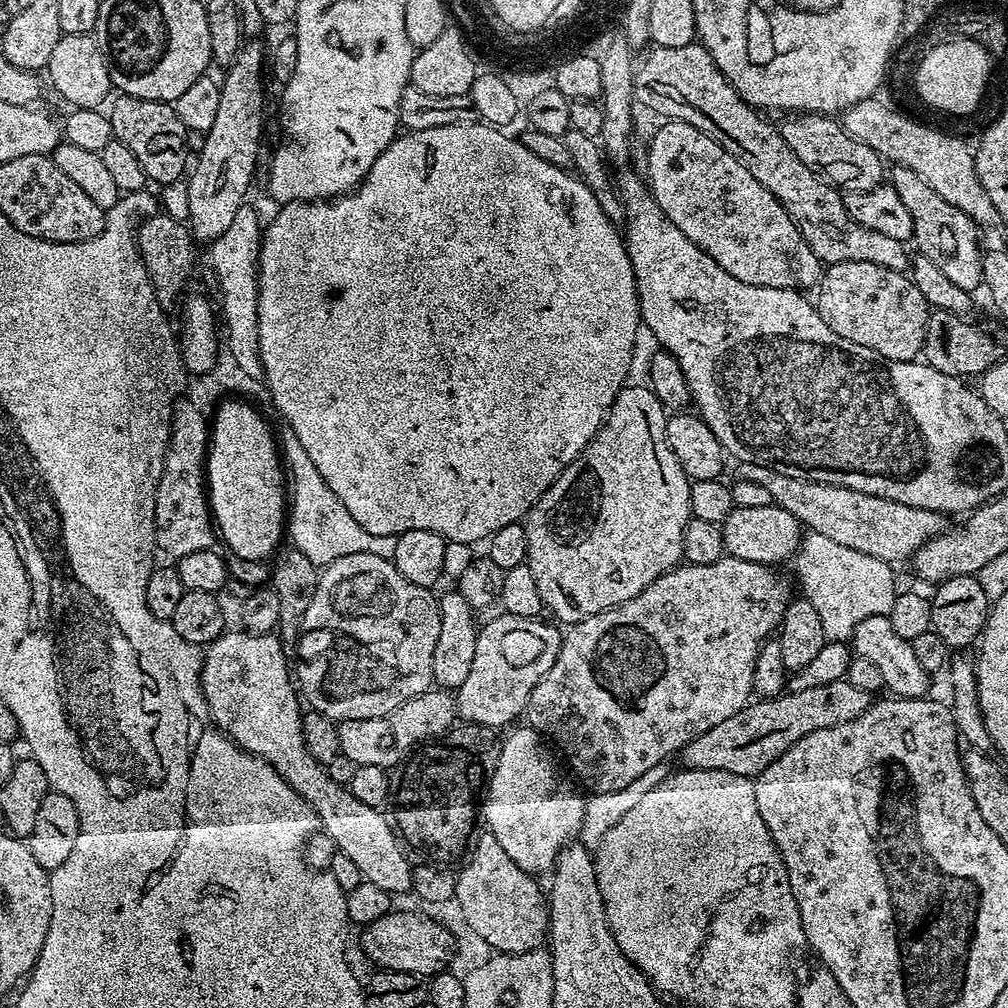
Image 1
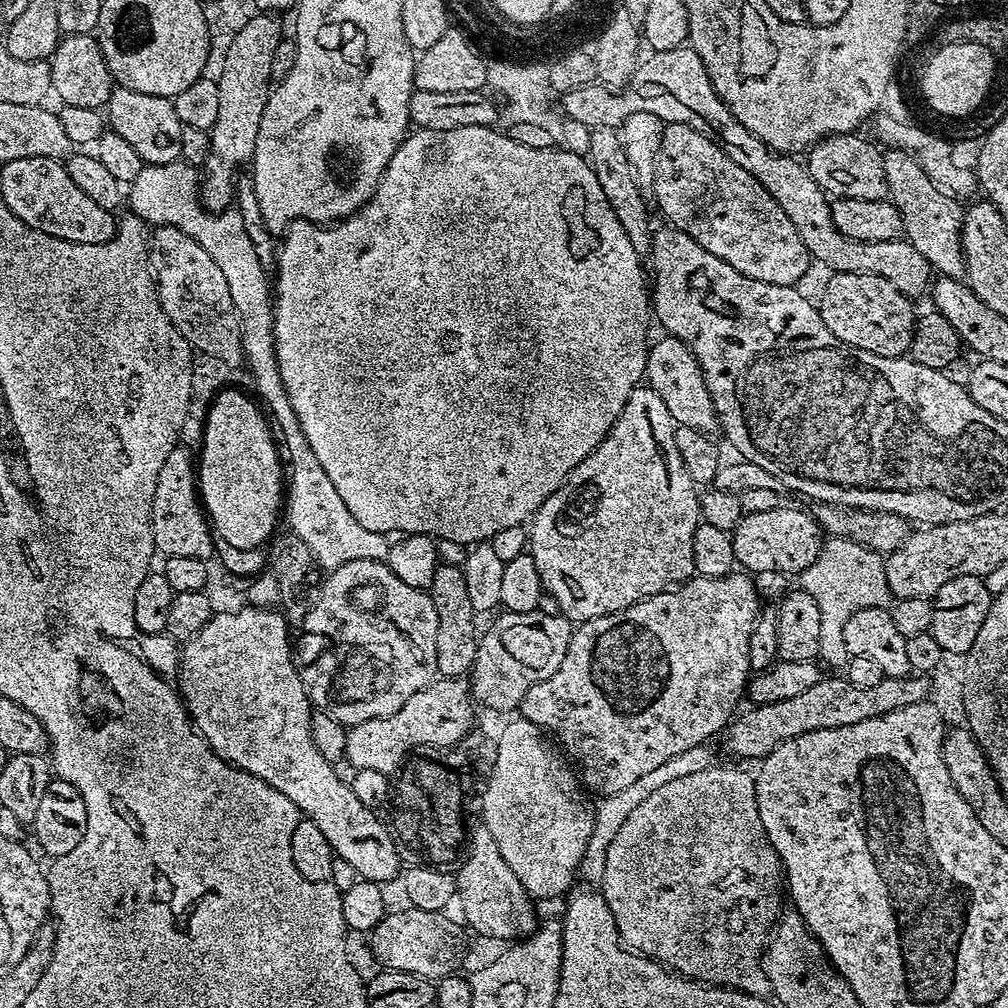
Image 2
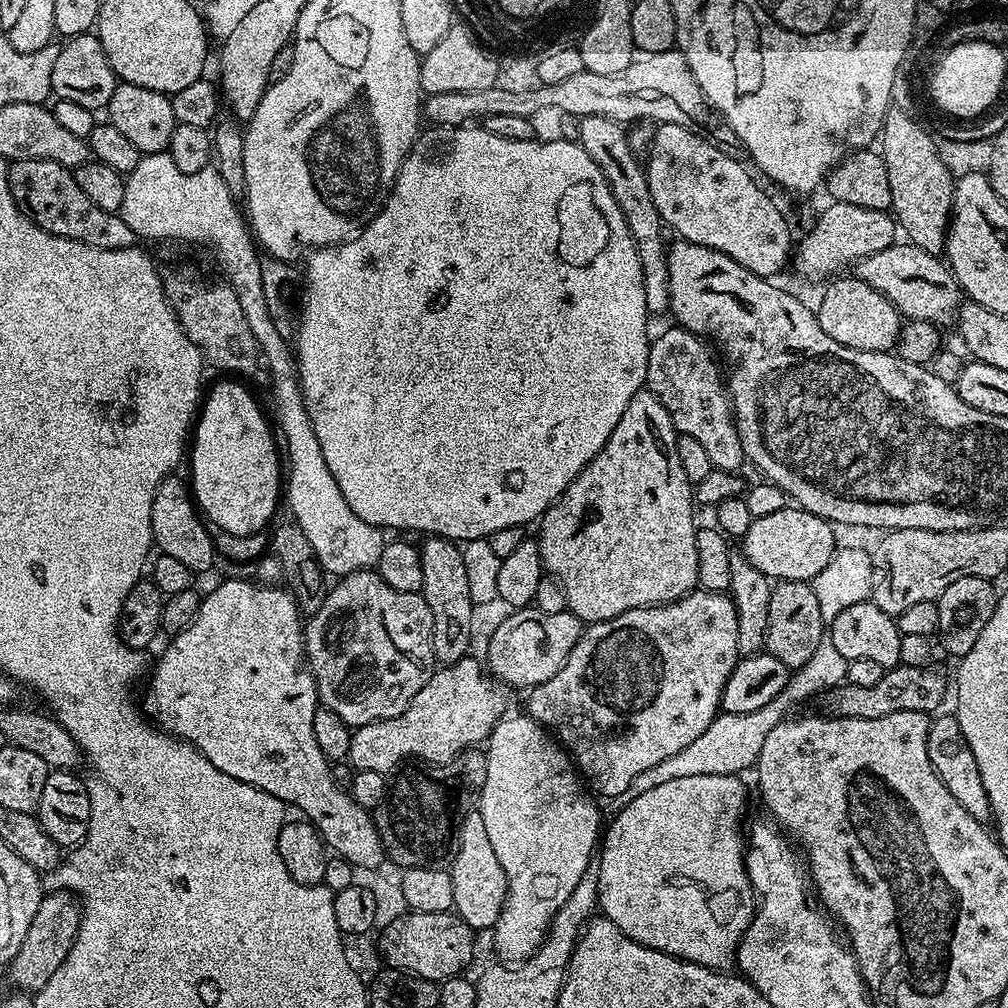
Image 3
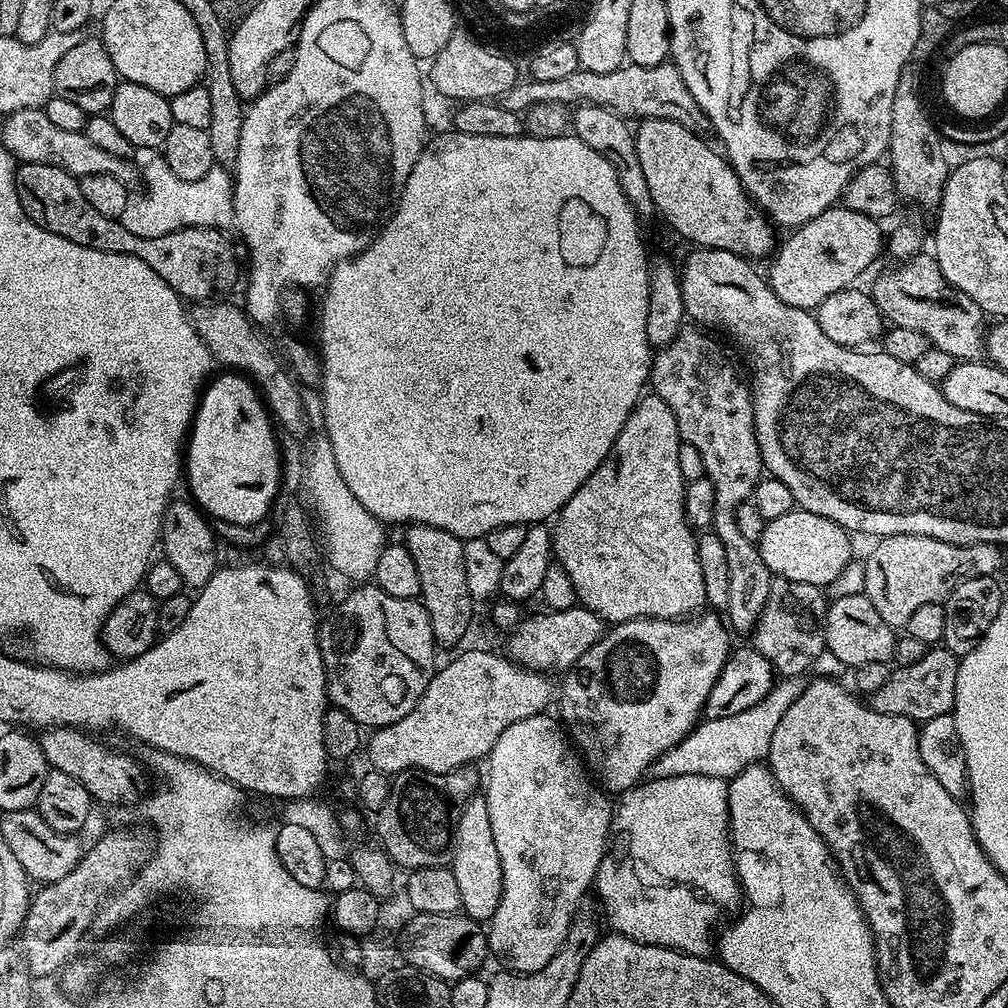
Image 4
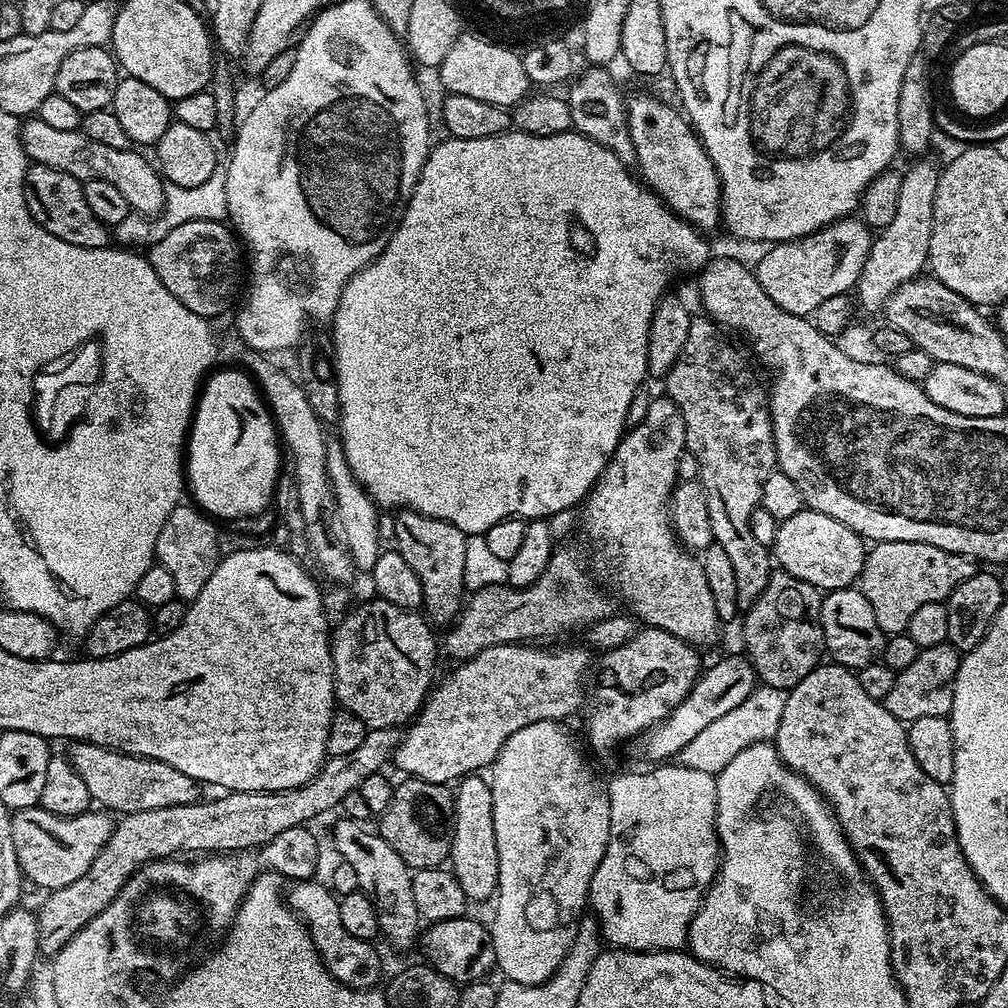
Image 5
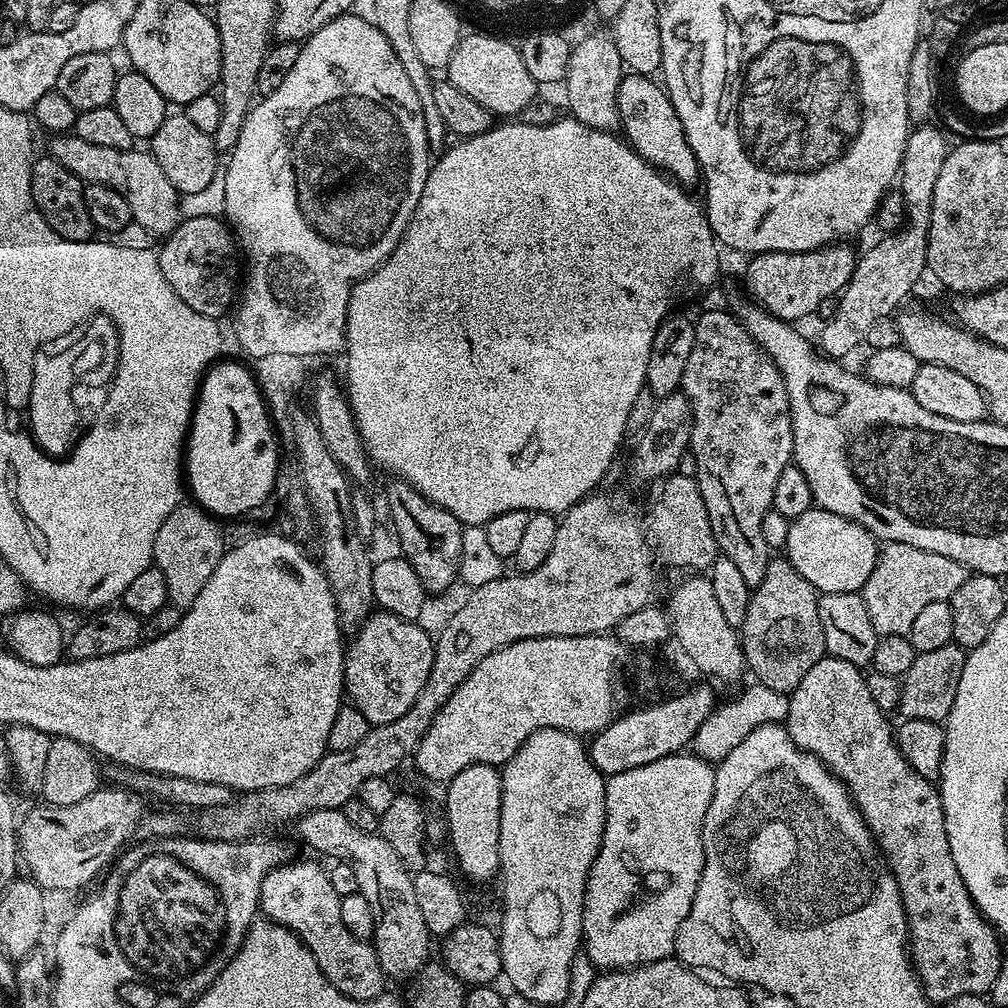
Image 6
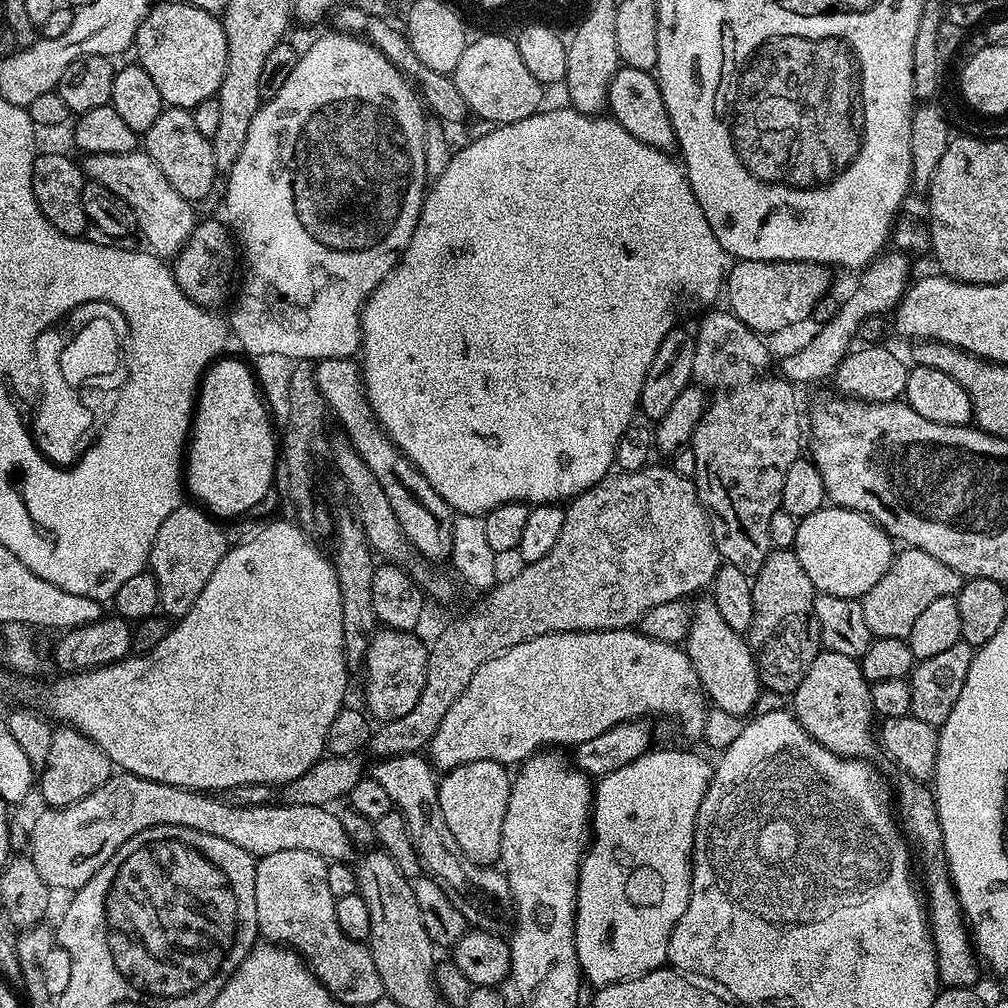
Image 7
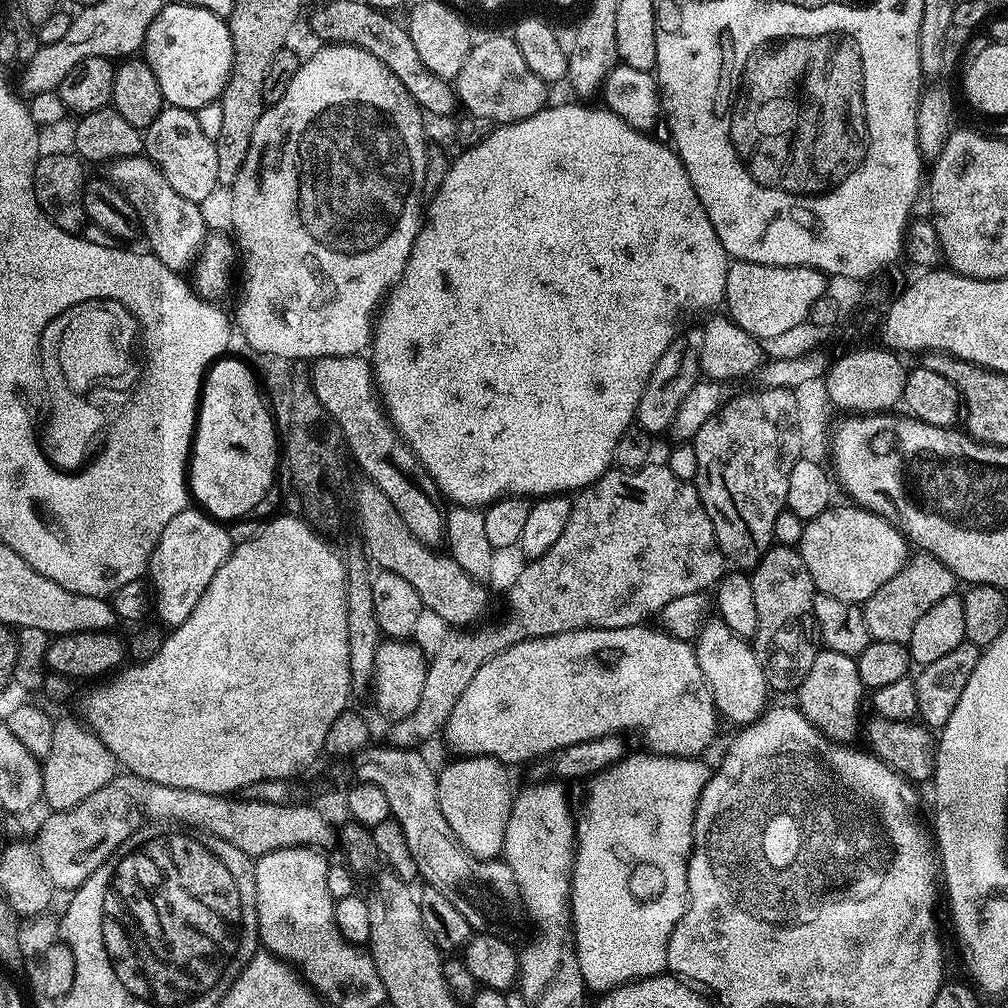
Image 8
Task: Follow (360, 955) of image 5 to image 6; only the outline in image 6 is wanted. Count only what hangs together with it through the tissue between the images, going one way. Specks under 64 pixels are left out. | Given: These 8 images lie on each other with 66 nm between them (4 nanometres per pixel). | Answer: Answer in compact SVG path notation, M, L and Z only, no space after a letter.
M293 859L287 864L282 864L278 868L271 868L266 874L266 878L260 887L260 907L259 911L267 919L274 921L275 924L286 926L302 943L308 947L310 954L318 962L322 974L337 988L342 994L346 994L355 1000L369 1000L378 998L386 990L386 977L382 966L378 962L378 954L371 943L366 940L354 938L350 930L342 923L342 906L340 905L341 896L334 886L330 886L330 878L327 871L316 864L311 864L308 860Z

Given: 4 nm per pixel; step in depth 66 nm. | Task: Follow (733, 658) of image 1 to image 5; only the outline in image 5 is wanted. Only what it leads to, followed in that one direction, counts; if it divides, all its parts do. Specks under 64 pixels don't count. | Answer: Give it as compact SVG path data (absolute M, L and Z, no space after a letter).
M641 627L625 644L607 649L600 660L600 685L591 689L592 713L588 716L588 744L596 752L612 752L623 740L643 737L644 733L661 724L688 696L702 673L700 656L693 645L661 628Z

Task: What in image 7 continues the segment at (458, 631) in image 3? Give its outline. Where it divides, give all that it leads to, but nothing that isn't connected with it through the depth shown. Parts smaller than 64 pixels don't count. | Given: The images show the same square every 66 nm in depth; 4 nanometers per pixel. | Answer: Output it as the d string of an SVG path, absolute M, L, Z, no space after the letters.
M330 358L329 360L319 361L316 364L316 381L318 382L318 390L323 394L324 403L330 409L331 415L333 412L340 419L341 426L339 427L342 429L342 432L348 437L357 454L366 462L366 466L370 468L371 473L378 478L378 483L382 486L382 493L386 494L387 501L390 502L390 509L394 510L394 515L398 518L398 523L412 548L425 561L447 561L452 554L452 523L454 513L448 507L448 503L436 493L434 486L430 486L430 482L426 482L424 475L402 455L400 449L393 444L392 439L385 434L376 417L372 415L372 408L368 404L368 396L364 393L361 365L352 358Z

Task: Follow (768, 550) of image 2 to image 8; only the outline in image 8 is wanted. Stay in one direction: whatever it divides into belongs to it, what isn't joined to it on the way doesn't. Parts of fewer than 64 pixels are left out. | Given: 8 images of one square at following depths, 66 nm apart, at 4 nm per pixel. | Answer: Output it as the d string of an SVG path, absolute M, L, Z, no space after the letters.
M859 506L829 510L807 521L798 545L817 593L858 605L904 569L910 559L908 548L909 541L900 529L878 513Z

